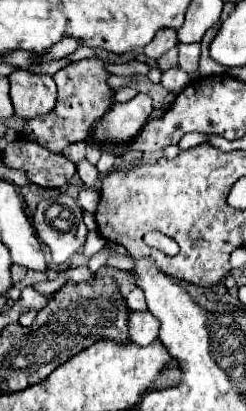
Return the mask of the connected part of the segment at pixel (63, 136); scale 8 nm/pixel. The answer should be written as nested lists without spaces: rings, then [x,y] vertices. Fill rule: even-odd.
[[[82,59],[82,61],[74,61],[70,63],[66,69],[58,71],[54,75],[54,81],[58,85],[58,101],[56,107],[36,119],[30,119],[24,127],[24,133],[32,133],[36,137],[36,141],[46,147],[52,153],[60,153],[62,149],[66,149],[72,143],[78,141],[88,141],[92,125],[110,109],[110,105],[114,103],[112,99],[112,89],[108,87],[106,79],[108,73],[102,67],[104,63],[98,59]]]

